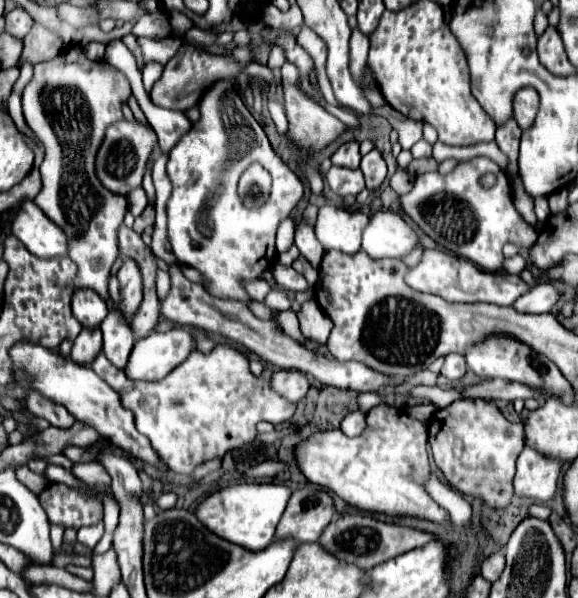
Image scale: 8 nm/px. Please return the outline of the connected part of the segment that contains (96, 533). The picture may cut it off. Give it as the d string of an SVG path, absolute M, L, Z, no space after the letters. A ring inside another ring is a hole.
M99 522L95 526L89 526L89 528L81 528L79 534L77 534L77 540L83 546L87 546L89 550L93 550L95 544L101 540L101 536L103 536L103 522Z

